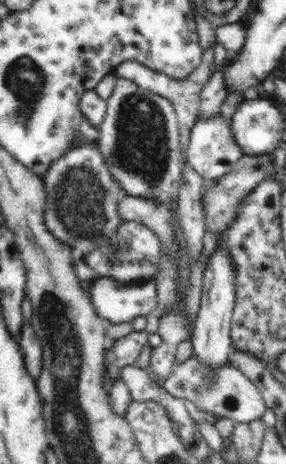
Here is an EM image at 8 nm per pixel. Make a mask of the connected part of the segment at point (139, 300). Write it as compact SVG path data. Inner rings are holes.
M98 276L89 283L82 283L87 290L93 307L99 317L108 319L110 323L131 322L135 317L156 313L157 285L153 279L147 279L138 283L126 283L110 277Z

